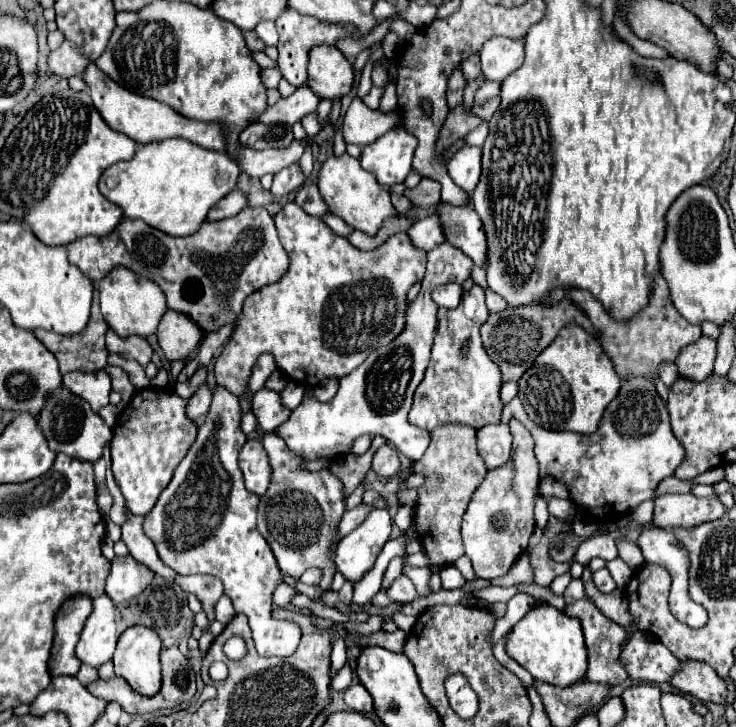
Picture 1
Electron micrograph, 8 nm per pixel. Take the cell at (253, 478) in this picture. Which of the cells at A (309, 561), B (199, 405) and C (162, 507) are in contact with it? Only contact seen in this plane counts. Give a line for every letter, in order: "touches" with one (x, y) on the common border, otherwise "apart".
A: touches (269, 465)
B: apart
C: touches (242, 473)

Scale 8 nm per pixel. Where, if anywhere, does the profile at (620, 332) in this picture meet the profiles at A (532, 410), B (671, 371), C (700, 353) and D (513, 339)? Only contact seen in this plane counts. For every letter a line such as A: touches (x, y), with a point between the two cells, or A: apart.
A: touches (608, 358)
B: touches (664, 362)
C: touches (688, 345)
D: touches (585, 313)

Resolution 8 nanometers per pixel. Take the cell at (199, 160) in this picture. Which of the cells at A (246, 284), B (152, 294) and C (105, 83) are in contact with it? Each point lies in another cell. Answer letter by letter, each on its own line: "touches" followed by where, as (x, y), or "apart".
A: touches (164, 231)
B: apart
C: touches (184, 139)

